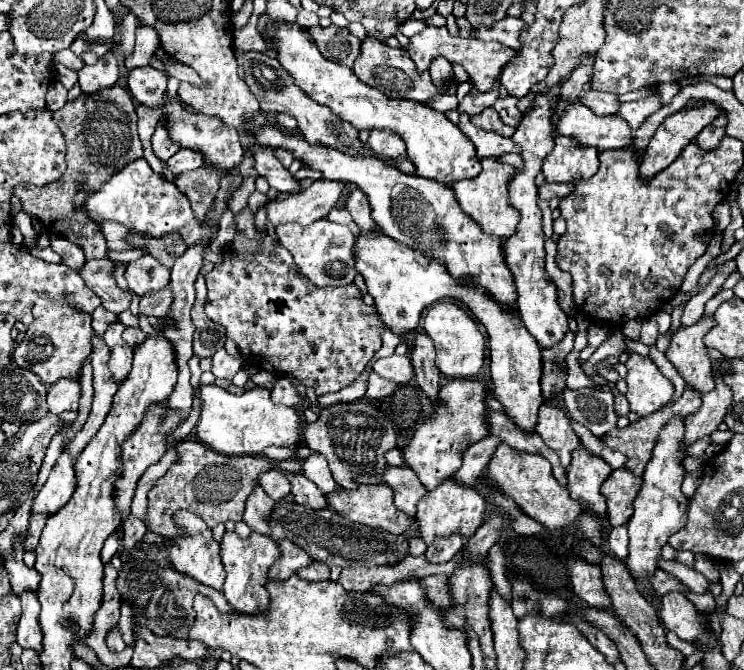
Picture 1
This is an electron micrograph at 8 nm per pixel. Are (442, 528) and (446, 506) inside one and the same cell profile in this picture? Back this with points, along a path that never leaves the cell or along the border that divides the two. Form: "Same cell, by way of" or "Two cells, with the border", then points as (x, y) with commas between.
Same cell, by way of (440, 519)

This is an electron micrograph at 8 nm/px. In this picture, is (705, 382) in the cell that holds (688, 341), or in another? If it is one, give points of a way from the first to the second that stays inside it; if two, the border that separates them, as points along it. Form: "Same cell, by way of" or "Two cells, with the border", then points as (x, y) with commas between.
Same cell, by way of (695, 362)

